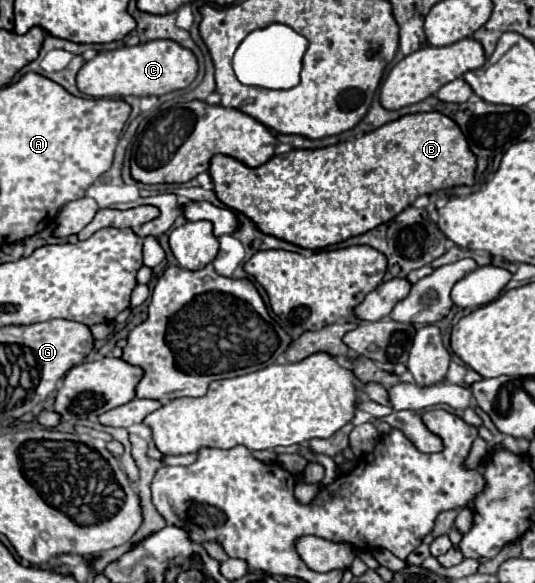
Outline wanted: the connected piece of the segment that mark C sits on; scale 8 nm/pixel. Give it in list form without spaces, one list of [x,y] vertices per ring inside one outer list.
[[[150,40],[146,44],[136,44],[136,46],[122,46],[118,50],[104,50],[98,52],[92,60],[84,62],[76,76],[76,86],[82,94],[92,96],[92,98],[122,98],[122,96],[162,96],[172,90],[180,90],[192,84],[192,80],[198,74],[198,62],[196,56],[180,46],[174,40]]]

